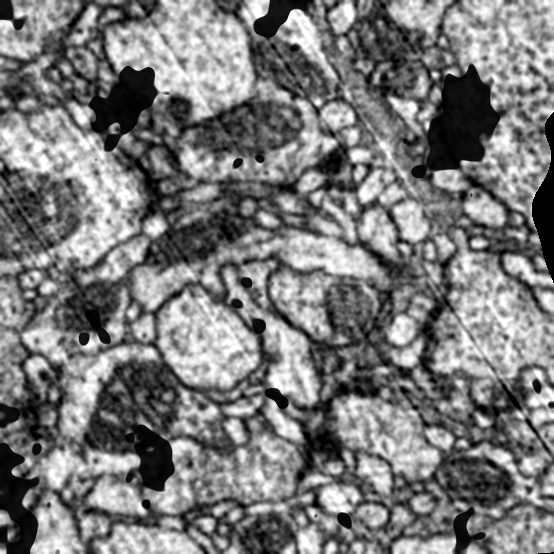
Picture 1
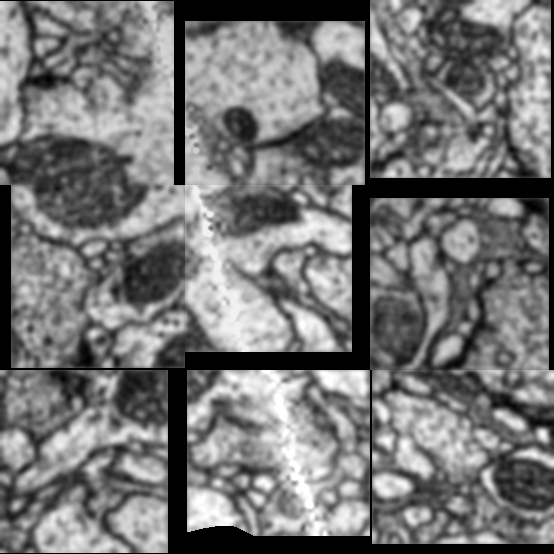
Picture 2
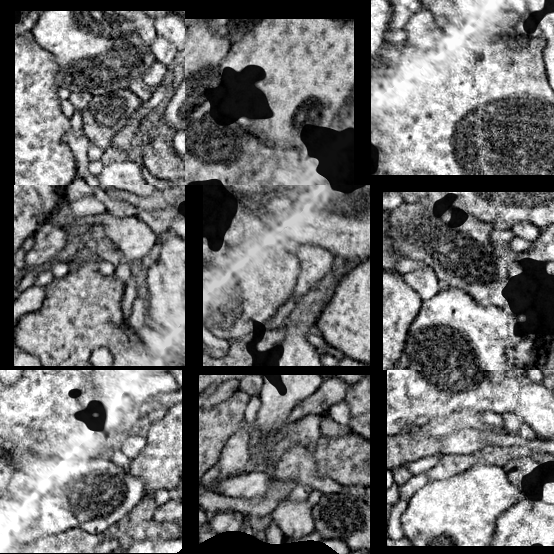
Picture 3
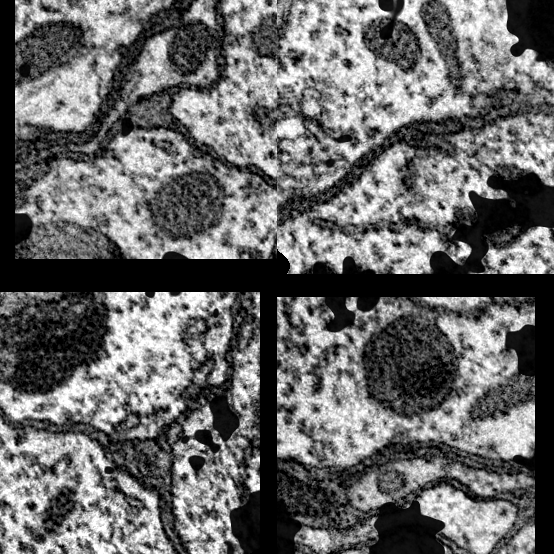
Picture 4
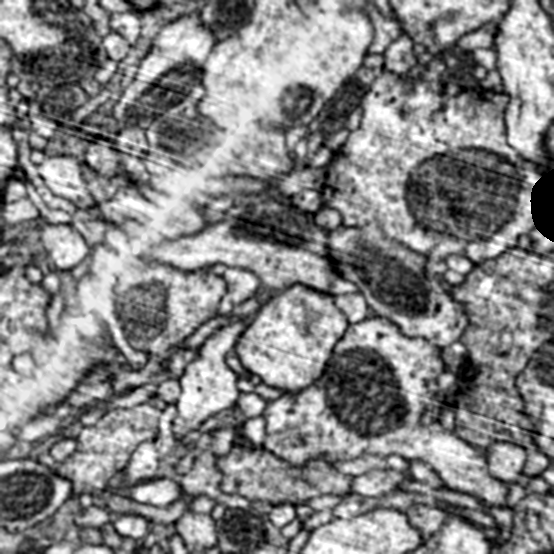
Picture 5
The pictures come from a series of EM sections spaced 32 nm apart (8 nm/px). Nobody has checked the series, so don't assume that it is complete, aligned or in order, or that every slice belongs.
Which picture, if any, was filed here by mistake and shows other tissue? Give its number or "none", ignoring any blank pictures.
4

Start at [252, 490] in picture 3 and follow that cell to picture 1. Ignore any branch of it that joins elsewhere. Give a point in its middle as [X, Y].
[339, 499]

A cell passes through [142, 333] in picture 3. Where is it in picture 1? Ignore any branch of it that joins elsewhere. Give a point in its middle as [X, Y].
[403, 329]

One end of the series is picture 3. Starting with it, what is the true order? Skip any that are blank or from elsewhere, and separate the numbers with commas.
3, 5, 2, 1

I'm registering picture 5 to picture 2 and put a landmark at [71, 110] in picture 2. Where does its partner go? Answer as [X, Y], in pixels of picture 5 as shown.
[460, 121]

